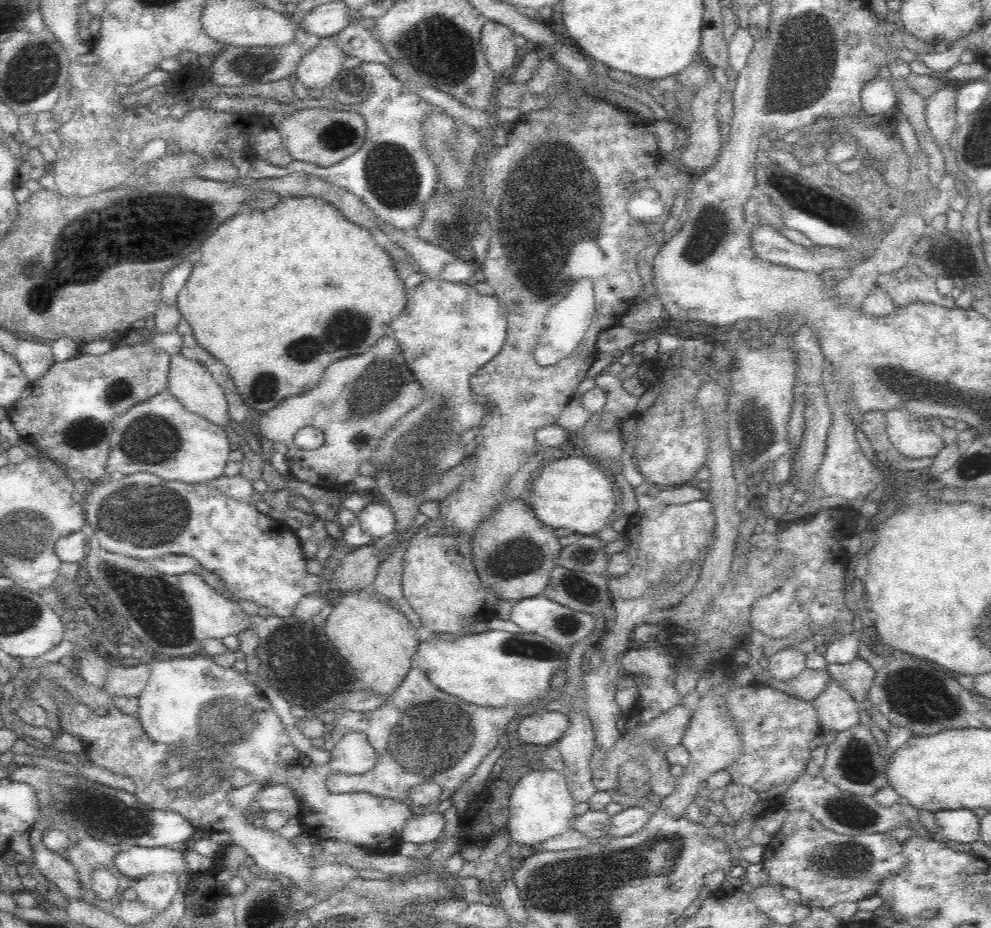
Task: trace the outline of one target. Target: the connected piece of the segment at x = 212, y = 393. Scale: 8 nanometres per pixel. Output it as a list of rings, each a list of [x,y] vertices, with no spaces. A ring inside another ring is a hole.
[[[181,353],[172,355],[169,362],[167,388],[190,412],[196,413],[216,425],[225,426],[226,420],[230,420],[225,392],[219,385],[218,379],[202,363],[190,357],[186,358]]]

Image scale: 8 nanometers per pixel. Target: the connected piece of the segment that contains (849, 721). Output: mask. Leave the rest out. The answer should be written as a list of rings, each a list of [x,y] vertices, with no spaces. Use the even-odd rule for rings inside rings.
[[[834,678],[829,680],[823,691],[820,691],[820,694],[813,701],[813,705],[817,712],[819,726],[822,729],[835,730],[838,732],[849,729],[859,722],[858,711],[862,705],[856,702],[852,698],[852,695]]]

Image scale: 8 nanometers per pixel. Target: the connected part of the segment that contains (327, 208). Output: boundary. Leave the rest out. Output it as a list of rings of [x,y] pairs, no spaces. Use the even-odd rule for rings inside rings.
[[[286,196],[278,204],[265,209],[240,208],[232,218],[222,222],[202,244],[202,256],[194,264],[194,270],[187,278],[186,284],[177,294],[176,303],[180,314],[192,327],[196,343],[210,352],[212,356],[222,360],[228,367],[237,391],[241,394],[244,404],[252,406],[257,414],[265,413],[274,408],[282,400],[304,394],[316,388],[326,366],[332,362],[359,355],[366,352],[382,336],[391,334],[389,324],[400,314],[408,297],[408,287],[396,271],[396,261],[388,254],[386,246],[380,246],[372,236],[371,230],[352,222],[344,217],[344,213],[322,198],[314,196]]]

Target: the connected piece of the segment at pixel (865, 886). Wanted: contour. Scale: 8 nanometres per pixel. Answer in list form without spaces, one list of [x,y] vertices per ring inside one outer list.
[[[804,811],[790,812],[779,831],[771,837],[770,842],[764,847],[761,860],[762,868],[768,874],[767,882],[798,889],[800,902],[797,904],[804,904],[810,908],[829,909],[840,902],[856,903],[863,898],[870,898],[876,895],[880,884],[888,880],[888,876],[896,876],[896,872],[904,868],[906,861],[903,843],[897,841],[892,833],[840,835],[825,828],[809,812]]]

